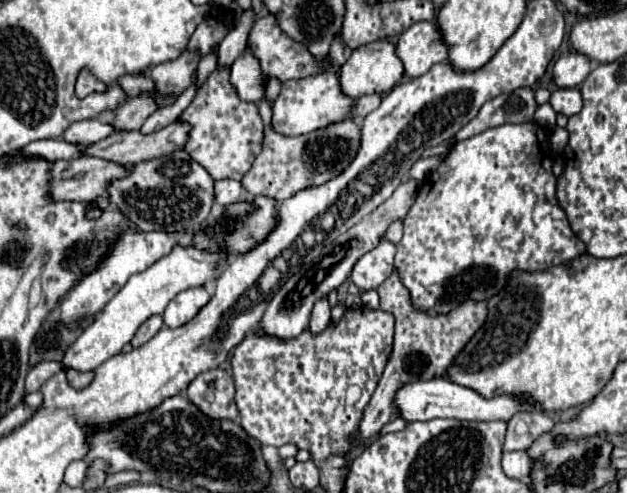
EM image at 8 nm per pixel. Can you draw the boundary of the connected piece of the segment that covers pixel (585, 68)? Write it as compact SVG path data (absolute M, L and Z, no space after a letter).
M567 53L561 55L553 67L553 81L561 89L579 87L589 75L589 59L581 53Z

